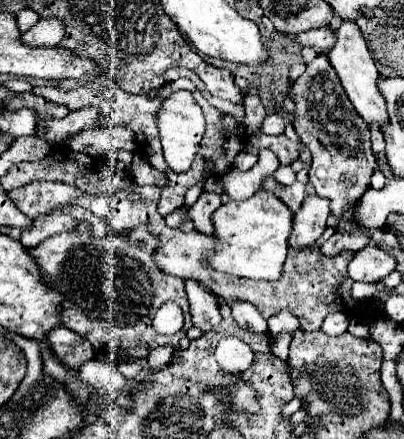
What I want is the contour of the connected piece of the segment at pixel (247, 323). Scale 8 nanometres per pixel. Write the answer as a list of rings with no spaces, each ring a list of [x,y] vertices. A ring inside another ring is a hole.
[[[232,302],[232,318],[236,320],[236,324],[244,330],[256,332],[256,334],[264,334],[268,332],[268,322],[266,318],[254,308],[254,304],[250,302]]]

